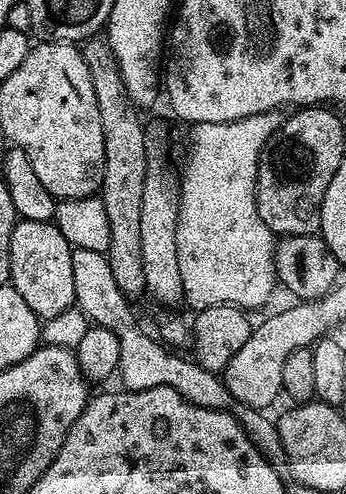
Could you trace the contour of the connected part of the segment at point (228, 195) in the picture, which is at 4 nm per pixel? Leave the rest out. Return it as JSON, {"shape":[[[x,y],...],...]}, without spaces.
{"shape":[[[278,110],[255,113],[237,121],[196,122],[190,127],[191,150],[177,194],[176,252],[179,255],[179,272],[183,281],[183,300],[194,311],[207,307],[238,305],[244,310],[261,307],[277,286],[274,272],[275,235],[263,224],[258,214],[255,188],[257,187],[258,156],[266,140],[283,121]]]}

